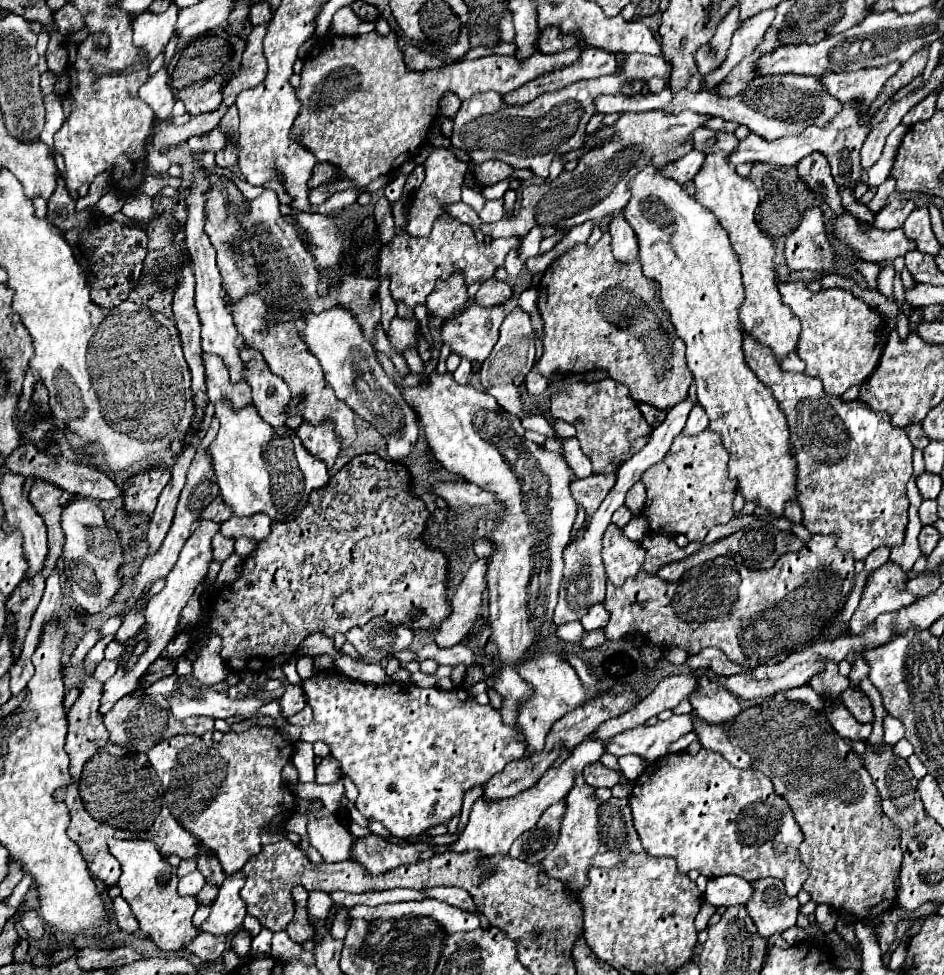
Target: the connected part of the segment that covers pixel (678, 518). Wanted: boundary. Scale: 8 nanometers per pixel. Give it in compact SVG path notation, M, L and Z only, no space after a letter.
M711 429L693 437L675 437L669 453L659 463L651 465L641 477L641 483L647 489L643 517L649 521L649 529L659 535L685 535L689 541L703 541L711 527L725 525L733 519L737 481L729 481L727 461L729 453Z

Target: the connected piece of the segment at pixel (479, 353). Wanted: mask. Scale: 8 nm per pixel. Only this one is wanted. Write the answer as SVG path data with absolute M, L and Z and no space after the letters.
M471 305L453 321L445 321L441 327L443 341L451 345L453 353L471 361L485 361L499 339L499 327L505 319L503 305L489 309Z

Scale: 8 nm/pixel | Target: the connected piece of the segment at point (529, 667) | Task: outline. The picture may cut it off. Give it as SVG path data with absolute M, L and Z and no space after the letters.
M537 651L533 657L523 661L523 665L519 665L519 673L527 683L531 683L533 695L527 701L523 701L523 705L519 705L517 725L523 729L529 749L541 751L545 745L545 737L551 731L553 723L565 713L585 703L585 689L575 669L563 657L559 657L557 653L549 653L549 651Z

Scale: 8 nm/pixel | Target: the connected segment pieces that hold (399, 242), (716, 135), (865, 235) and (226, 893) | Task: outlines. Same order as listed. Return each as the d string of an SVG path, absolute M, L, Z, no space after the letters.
M447 217L435 221L433 231L427 239L415 239L409 233L393 235L393 239L381 247L379 253L379 275L391 281L391 297L395 303L405 303L407 307L425 305L427 295L435 289L435 283L447 281L455 271L463 273L465 285L483 283L495 275L495 271L505 263L507 253L519 243L517 237L493 239L489 243L478 242L470 225Z
M707 127L695 129L691 135L693 149L701 151L705 155L705 165L699 169L699 173L693 177L695 181L695 199L705 205L719 221L719 225L727 231L731 247L735 249L735 255L741 263L741 275L743 275L743 287L745 287L745 299L739 309L739 319L745 331L759 343L771 347L777 361L781 361L789 351L797 349L799 341L799 319L783 305L779 289L777 289L777 273L773 269L773 241L761 233L755 221L755 209L759 205L759 191L747 177L739 177L735 173L735 167L727 161L727 157L737 149L739 139L733 133L725 131L711 131Z
M843 209L841 215L835 215L833 237L849 245L855 257L863 261L873 261L873 263L893 261L895 257L915 249L915 243L905 237L903 229L879 231L869 227L867 231L863 231L859 221L847 209Z
M239 871L235 875L229 875L227 881L223 881L219 897L211 905L211 915L203 923L203 931L213 933L213 935L229 935L235 933L243 919L245 919L245 905L239 895L241 887L245 885L245 873Z

